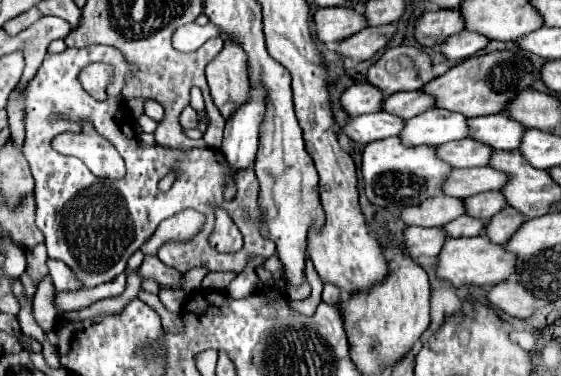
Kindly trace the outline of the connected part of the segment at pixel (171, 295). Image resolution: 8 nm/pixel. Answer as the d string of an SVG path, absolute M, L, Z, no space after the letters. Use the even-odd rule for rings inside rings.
M162 288L158 296L160 296L164 308L170 310L170 312L180 312L180 310L184 308L186 294L182 294L180 290L168 290L168 288Z

